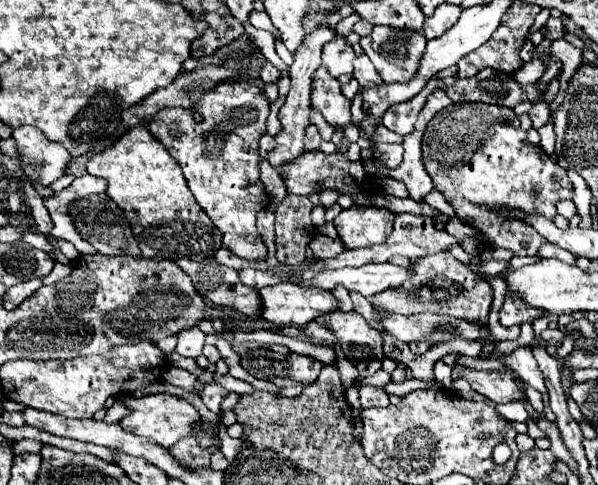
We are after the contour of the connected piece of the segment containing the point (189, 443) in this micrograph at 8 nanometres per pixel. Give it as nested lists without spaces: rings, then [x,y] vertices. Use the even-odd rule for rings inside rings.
[[[186,437],[180,439],[178,443],[174,443],[174,447],[170,447],[170,453],[182,461],[188,467],[208,467],[210,465],[210,456],[215,451],[219,450],[218,446],[212,446],[208,449],[202,449],[194,437]]]

